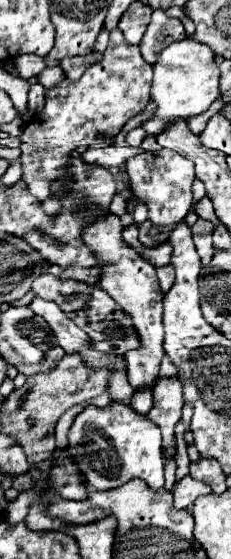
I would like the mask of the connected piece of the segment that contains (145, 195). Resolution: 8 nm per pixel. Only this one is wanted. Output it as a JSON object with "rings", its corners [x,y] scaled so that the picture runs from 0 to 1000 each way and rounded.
{"rings":[[[697,267],[688,274],[636,270],[619,277],[593,277],[593,281],[558,284],[541,292],[541,302],[558,309],[576,345],[636,367],[636,395],[662,403],[645,410],[645,424],[688,428],[697,406],[758,403],[758,395],[784,395],[810,385],[818,370],[827,370],[827,360],[835,360],[827,327],[844,320],[835,292],[792,284],[758,270]]]}

